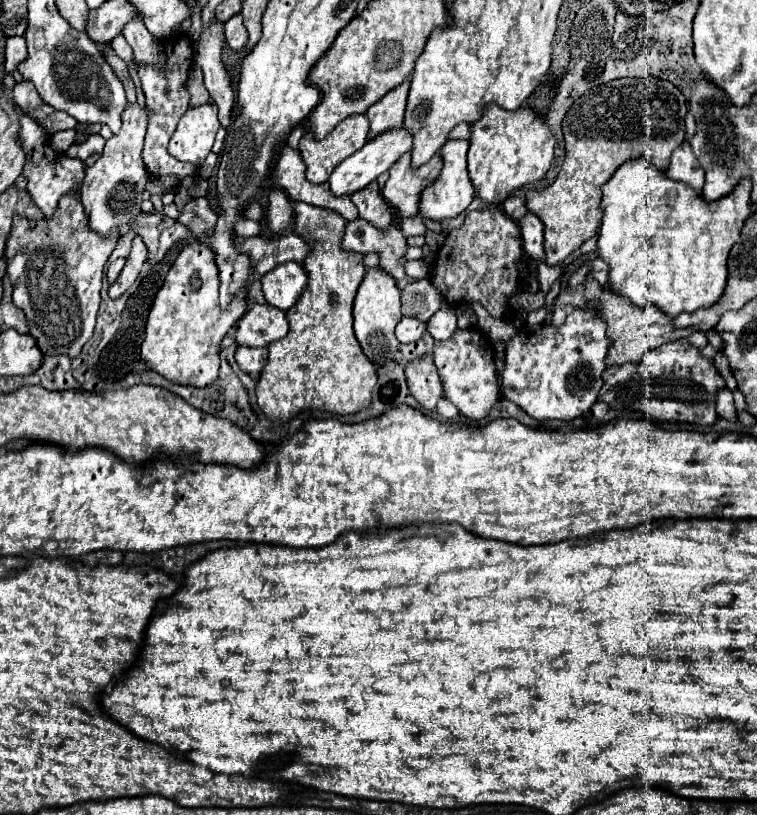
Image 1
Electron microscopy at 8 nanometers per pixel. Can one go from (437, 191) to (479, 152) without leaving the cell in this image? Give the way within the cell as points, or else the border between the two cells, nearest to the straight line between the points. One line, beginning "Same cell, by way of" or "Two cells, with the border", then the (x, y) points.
Two cells, with the border (469, 141), (470, 147), (467, 153), (467, 169), (470, 175), (470, 180), (472, 181), (473, 187), (475, 188), (475, 194)

